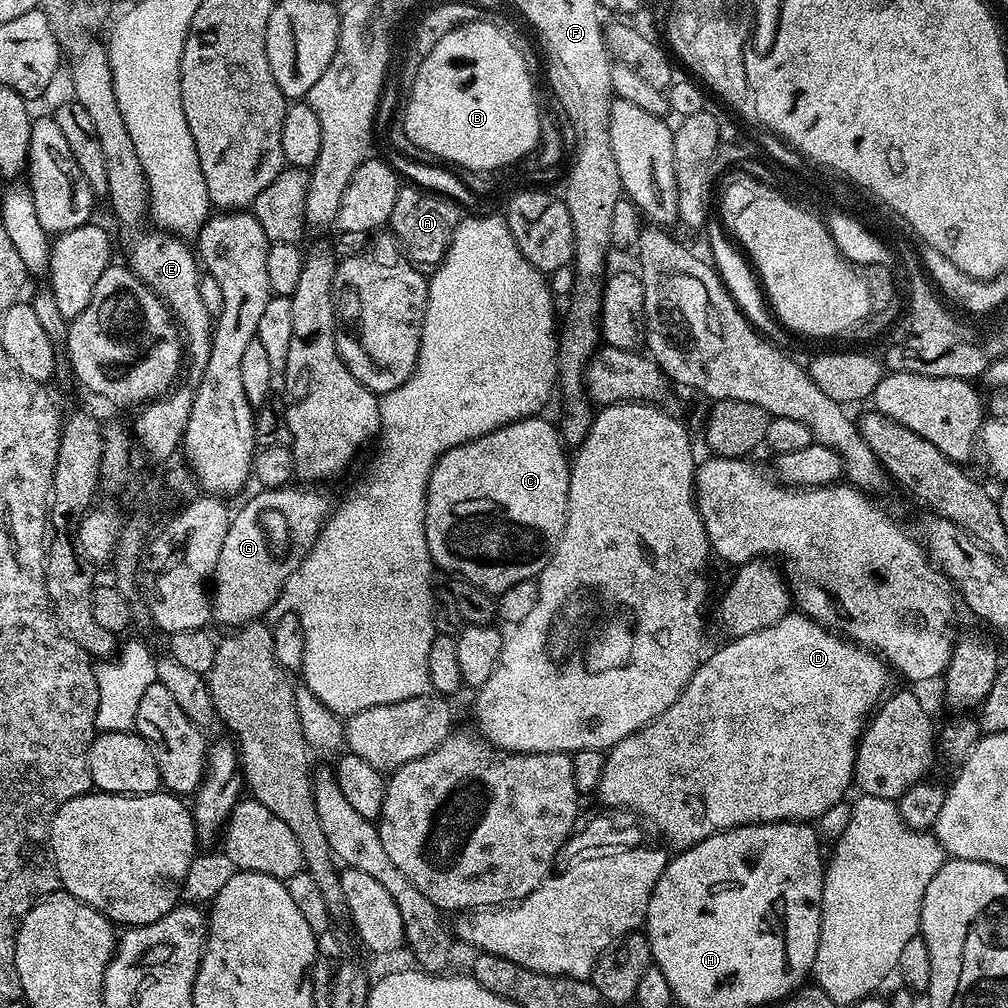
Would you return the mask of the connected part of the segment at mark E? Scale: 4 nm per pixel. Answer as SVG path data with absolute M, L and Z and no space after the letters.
M97 42L94 45L87 46L86 50L82 50L82 54L77 56L76 59L73 59L70 64L71 73L73 76L74 82L74 94L75 94L75 103L78 103L82 106L82 110L86 110L86 115L90 117L90 122L94 125L94 130L98 134L98 143L102 146L102 155L106 158L106 182L108 183L108 190L106 193L106 199L112 203L112 212L116 215L116 220L120 224L125 224L126 227L132 228L128 233L124 236L124 248L128 251L128 260L126 259L127 267L131 268L132 272L138 279L142 281L143 284L149 284L152 287L152 291L156 293L157 296L160 297L161 300L164 301L165 304L168 305L173 317L182 325L183 335L186 337L186 352L190 357L192 356L192 365L187 365L186 368L186 376L188 372L188 384L183 384L183 382L177 383L175 387L173 387L171 392L167 392L164 396L161 396L158 400L153 400L141 407L139 409L140 412L136 416L136 436L134 432L134 440L141 444L142 447L145 448L146 451L149 452L150 455L153 456L156 460L164 460L167 456L177 455L178 449L181 447L182 441L184 439L184 431L186 430L186 422L190 418L190 410L192 409L192 403L194 402L194 398L196 397L196 387L200 384L200 379L202 378L202 374L206 370L206 362L208 361L208 355L210 354L210 346L212 345L210 339L210 333L214 327L213 317L209 316L208 311L206 310L206 306L202 306L202 298L198 294L198 286L200 285L200 278L202 275L201 265L198 263L198 256L195 251L192 252L187 248L185 241L183 239L177 238L169 233L160 231L159 228L155 226L147 226L148 228L140 228L144 224L146 224L146 217L149 215L150 209L148 206L148 183L146 182L146 174L142 170L142 161L138 158L138 150L134 150L134 141L130 138L130 130L126 130L126 121L122 119L122 110L118 110L118 98L114 94L114 78L112 77L112 71L110 70L110 66L108 65L108 49L105 47L103 43Z

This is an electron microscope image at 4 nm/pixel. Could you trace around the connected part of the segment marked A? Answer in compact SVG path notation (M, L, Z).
M415 186L401 187L397 200L394 202L394 214L390 214L388 224L396 235L399 251L403 252L413 264L439 265L448 253L448 244L457 224L462 219L461 209L456 201L434 192L425 191Z

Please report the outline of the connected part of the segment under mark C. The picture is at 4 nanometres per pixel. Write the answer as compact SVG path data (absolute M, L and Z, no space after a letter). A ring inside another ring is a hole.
M543 415L527 416L518 422L510 422L482 438L474 438L462 446L454 446L446 450L438 458L434 470L430 474L428 483L428 493L426 494L426 522L424 523L424 537L428 553L432 559L433 565L444 572L453 572L453 577L469 580L487 592L498 594L502 590L510 590L510 586L515 586L518 582L527 580L536 580L540 571L550 562L558 542L562 538L562 530L566 526L568 517L568 491L570 490L570 456L566 451L566 446L560 438L559 427L548 420L543 420Z

